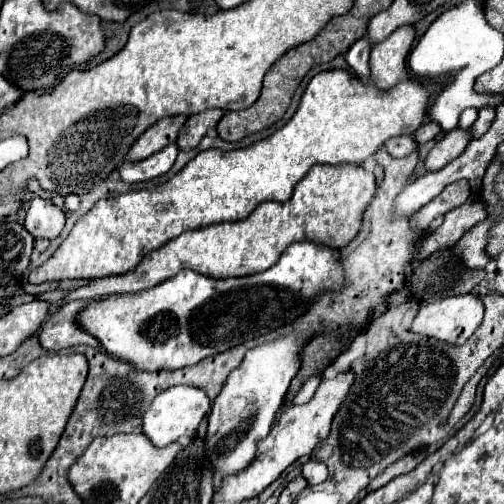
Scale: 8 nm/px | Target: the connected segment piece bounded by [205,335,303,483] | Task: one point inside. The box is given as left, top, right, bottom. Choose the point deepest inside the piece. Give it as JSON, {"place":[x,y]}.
{"place":[242,415]}

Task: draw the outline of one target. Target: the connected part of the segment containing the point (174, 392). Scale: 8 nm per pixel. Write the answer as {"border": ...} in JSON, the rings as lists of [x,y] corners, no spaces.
{"border":[[[175,385],[171,389],[167,389],[165,393],[157,395],[155,401],[151,403],[149,411],[143,415],[143,433],[157,447],[165,447],[173,441],[179,441],[181,437],[195,437],[197,429],[199,429],[203,417],[209,413],[209,409],[211,409],[211,401],[201,389],[187,387],[187,385]]]}

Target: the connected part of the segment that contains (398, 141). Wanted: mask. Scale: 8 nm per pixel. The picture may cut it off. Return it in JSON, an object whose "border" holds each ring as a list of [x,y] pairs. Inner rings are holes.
{"border":[[[393,137],[385,143],[385,149],[393,155],[393,157],[405,157],[409,153],[413,153],[419,145],[413,141],[413,137]]]}

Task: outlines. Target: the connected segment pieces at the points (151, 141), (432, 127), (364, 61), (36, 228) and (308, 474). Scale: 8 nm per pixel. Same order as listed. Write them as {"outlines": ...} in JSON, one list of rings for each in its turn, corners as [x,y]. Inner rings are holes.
{"outlines":[[[[175,115],[175,117],[165,117],[161,121],[157,121],[151,129],[147,129],[135,143],[133,147],[129,149],[127,153],[127,161],[135,163],[135,161],[141,161],[141,159],[147,159],[149,155],[157,153],[159,149],[167,147],[169,143],[175,143],[177,141],[177,135],[179,135],[179,129],[183,127],[187,117],[183,115]]],[[[429,121],[429,123],[421,125],[421,127],[415,131],[413,137],[415,137],[415,141],[419,141],[419,143],[427,143],[427,141],[435,139],[439,133],[441,133],[439,125],[435,125],[435,121]]],[[[361,37],[345,55],[349,67],[355,71],[355,75],[361,81],[371,81],[369,79],[369,53],[371,53],[371,43],[367,41],[367,37]]],[[[39,197],[31,199],[31,207],[27,209],[25,229],[35,239],[55,239],[61,235],[65,225],[65,215],[57,205],[51,205]]],[[[309,461],[303,465],[303,477],[307,479],[309,485],[319,485],[329,477],[327,465],[323,465],[321,461]]]]}

